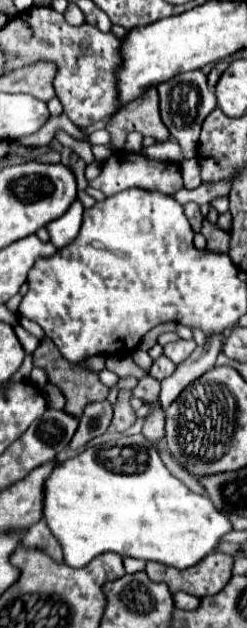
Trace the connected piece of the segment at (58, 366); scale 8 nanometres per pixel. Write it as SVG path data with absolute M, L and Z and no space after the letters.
M44 339L34 353L34 365L46 369L48 381L58 385L66 397L64 411L80 417L82 409L88 403L104 401L108 395L108 387L100 383L98 373L90 371L84 361L70 363L62 357L58 347Z

